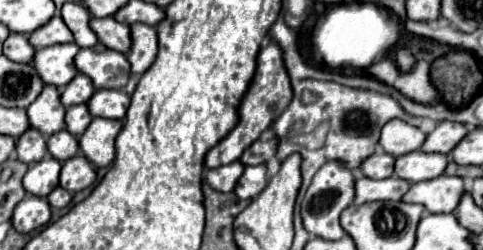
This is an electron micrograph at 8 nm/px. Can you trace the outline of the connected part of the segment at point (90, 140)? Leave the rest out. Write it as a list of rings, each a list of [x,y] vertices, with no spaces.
[[[94,117],[88,129],[78,137],[84,157],[96,167],[110,165],[112,159],[116,157],[114,139],[120,133],[120,129],[122,129],[122,121]]]

